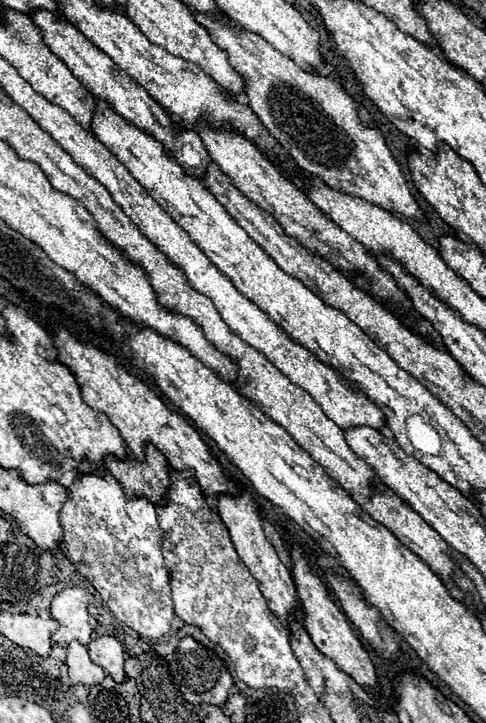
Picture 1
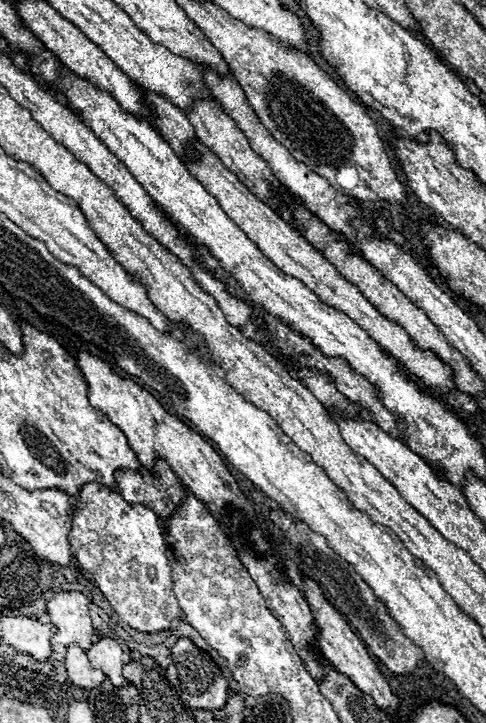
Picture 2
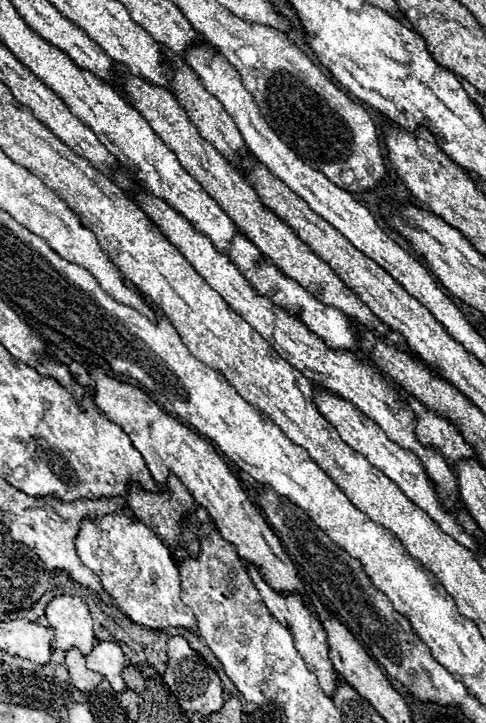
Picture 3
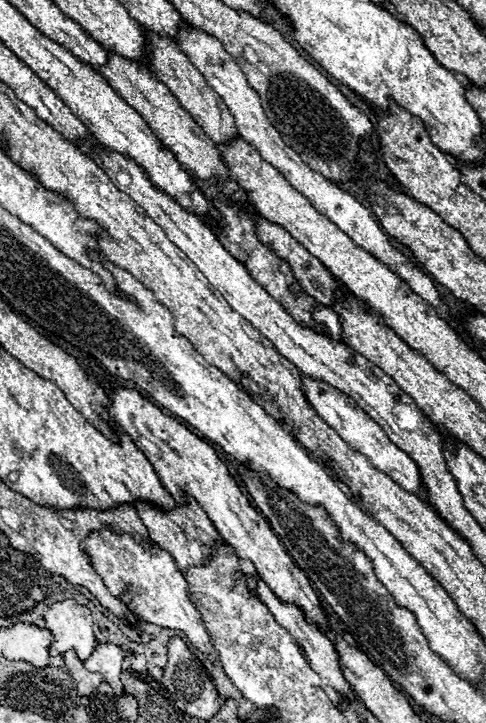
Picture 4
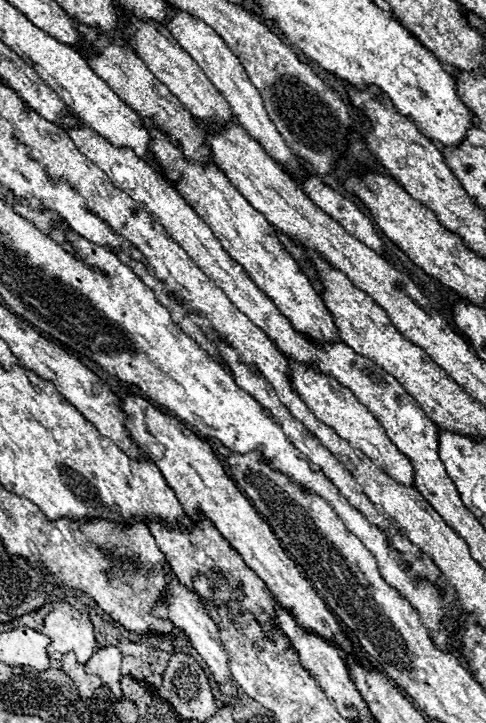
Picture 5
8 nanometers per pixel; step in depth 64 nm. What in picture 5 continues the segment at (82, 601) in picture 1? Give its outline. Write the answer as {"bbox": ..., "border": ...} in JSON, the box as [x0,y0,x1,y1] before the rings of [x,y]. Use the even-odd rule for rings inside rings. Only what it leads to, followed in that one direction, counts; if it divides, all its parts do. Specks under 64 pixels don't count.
{"bbox":[42,602,98,664],"border":[[[66,602],[56,604],[54,610],[44,618],[42,632],[52,640],[48,646],[50,658],[54,658],[54,654],[64,656],[68,652],[74,652],[76,660],[80,660],[80,664],[86,664],[86,660],[92,658],[92,652],[98,648],[88,616],[80,614]]]}

